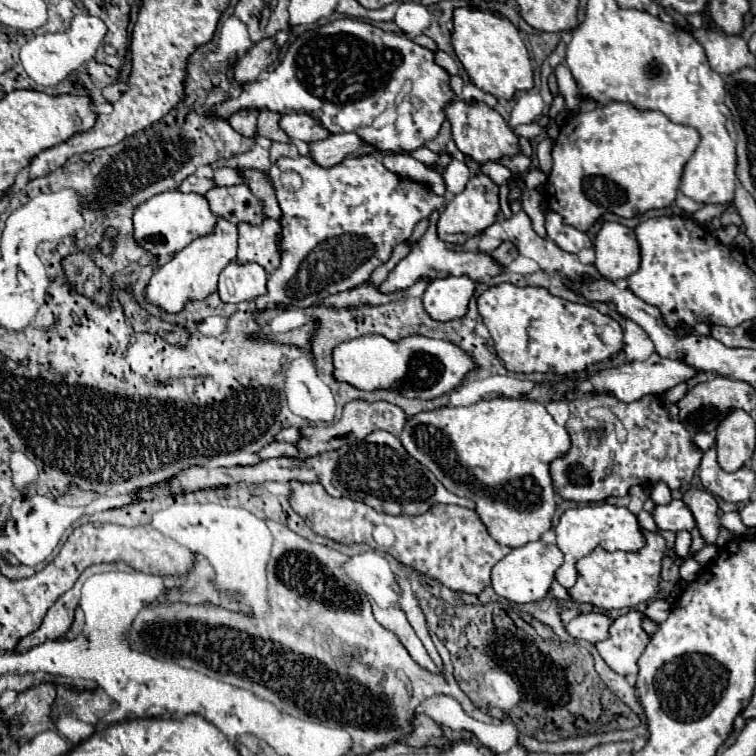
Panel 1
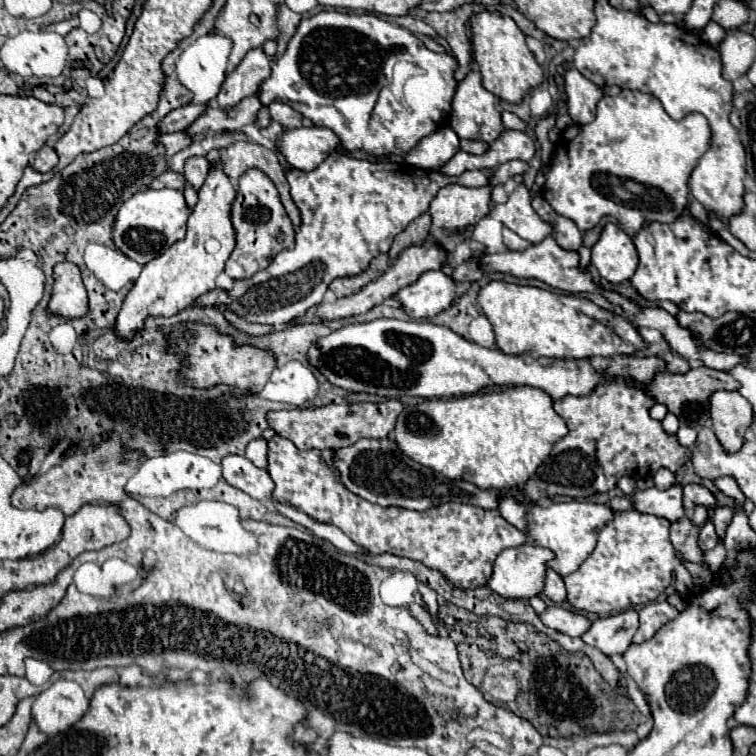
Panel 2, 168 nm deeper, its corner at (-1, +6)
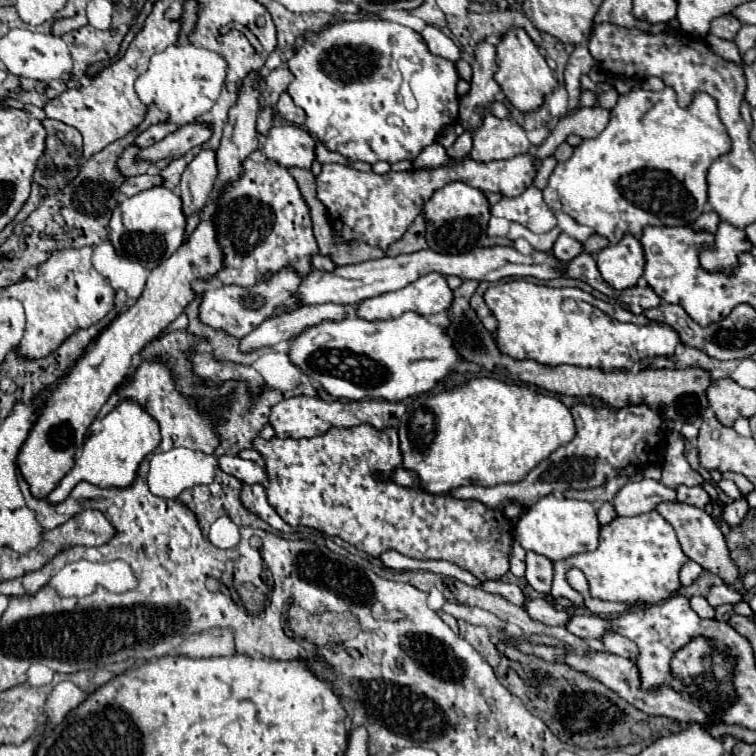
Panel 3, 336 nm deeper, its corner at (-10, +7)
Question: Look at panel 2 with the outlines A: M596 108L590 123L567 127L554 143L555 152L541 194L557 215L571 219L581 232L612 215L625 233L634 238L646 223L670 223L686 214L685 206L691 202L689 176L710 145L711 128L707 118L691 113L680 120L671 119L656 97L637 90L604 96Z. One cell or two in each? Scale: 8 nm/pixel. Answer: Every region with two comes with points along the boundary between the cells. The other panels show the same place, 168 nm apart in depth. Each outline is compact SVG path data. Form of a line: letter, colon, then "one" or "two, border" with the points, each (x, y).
A: one

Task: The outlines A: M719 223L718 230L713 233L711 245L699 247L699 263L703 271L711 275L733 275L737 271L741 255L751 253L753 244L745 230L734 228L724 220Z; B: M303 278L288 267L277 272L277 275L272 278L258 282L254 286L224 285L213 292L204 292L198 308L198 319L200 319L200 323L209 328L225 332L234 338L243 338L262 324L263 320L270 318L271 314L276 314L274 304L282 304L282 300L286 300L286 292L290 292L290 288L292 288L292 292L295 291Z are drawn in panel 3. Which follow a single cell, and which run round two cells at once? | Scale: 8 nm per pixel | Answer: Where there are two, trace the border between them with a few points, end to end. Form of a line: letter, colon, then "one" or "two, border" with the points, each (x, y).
A: one
B: one

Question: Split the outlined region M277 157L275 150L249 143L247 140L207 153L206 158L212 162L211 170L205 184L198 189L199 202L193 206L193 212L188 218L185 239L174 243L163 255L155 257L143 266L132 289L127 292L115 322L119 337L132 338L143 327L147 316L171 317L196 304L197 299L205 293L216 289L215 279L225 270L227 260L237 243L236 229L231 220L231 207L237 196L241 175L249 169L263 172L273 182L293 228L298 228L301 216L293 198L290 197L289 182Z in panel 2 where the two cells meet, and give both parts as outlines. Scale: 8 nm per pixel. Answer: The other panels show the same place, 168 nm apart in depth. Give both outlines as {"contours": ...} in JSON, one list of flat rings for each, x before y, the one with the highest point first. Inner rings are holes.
{"contours":[[[247,140,235,142,226,149,213,149,206,156,209,162,220,167,235,187,238,186,241,175,244,175,249,169,263,172,275,185,281,204,285,208,293,228,296,229,301,223,301,216,293,198,290,197,289,182,277,157,275,150,249,143]],[[211,165,205,184,198,189,199,202,188,218,185,239,174,243,159,257,146,263,141,274,127,292,115,330,122,339,134,337,143,327,147,316,171,317,196,304,205,293,216,289,217,275,225,265,237,243,236,229,231,220,231,207,237,187,218,165]]]}

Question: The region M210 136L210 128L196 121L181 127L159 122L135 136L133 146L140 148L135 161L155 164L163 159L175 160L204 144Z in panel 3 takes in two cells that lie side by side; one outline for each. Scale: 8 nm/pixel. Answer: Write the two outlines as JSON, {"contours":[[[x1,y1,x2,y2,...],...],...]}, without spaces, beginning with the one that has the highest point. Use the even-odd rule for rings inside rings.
{"contours":[[[192,122,177,127,175,132,166,135,164,139,142,148,138,151,135,161,146,161,151,164,163,159,175,160,186,155,190,149,199,147,211,136,210,128,206,124]],[[165,122,153,124,153,126,149,126,147,130,144,130,141,134,138,134,138,136,135,136,133,146,140,149,152,146,152,144,156,144,156,142,164,139,166,135,171,132,175,132,176,130,177,127,170,126]]]}

